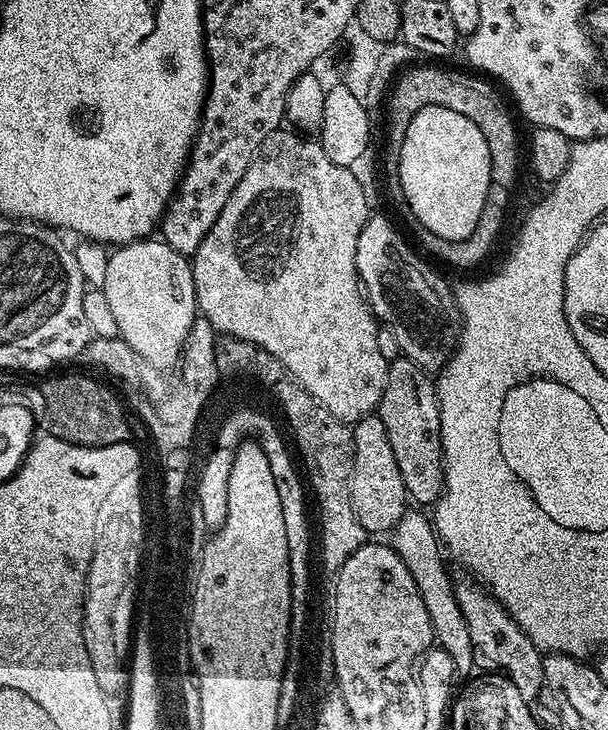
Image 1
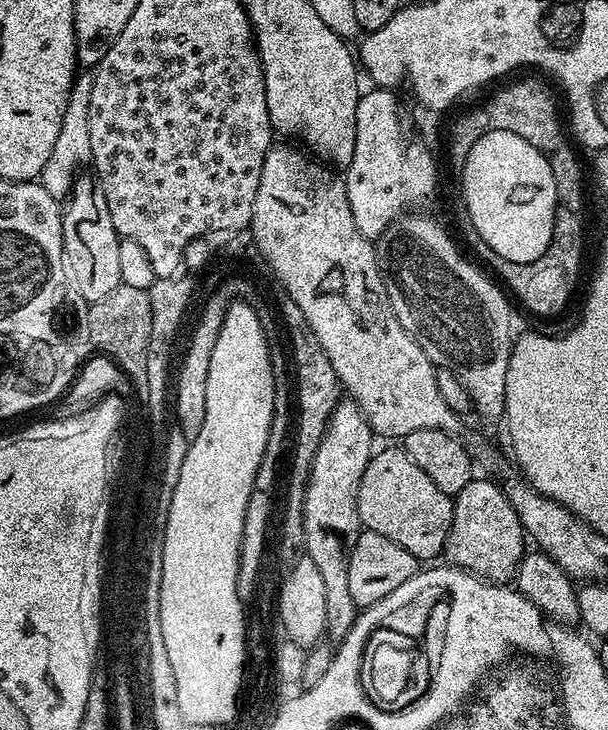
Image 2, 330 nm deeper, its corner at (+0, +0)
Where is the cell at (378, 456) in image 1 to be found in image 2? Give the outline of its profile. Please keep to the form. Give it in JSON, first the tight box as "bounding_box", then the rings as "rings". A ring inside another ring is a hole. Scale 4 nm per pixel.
{"bounding_box":[357,446,454,562],"rings":[[[400,446],[384,448],[381,452],[379,449],[366,466],[361,485],[358,486],[357,508],[361,525],[367,531],[382,534],[382,538],[390,538],[390,542],[402,546],[402,550],[408,551],[409,554],[414,554],[418,562],[432,560],[443,553],[444,543],[450,534],[450,522],[454,518],[452,502],[453,497],[438,490],[438,486],[430,482],[430,477],[405,454],[403,447]]]}

